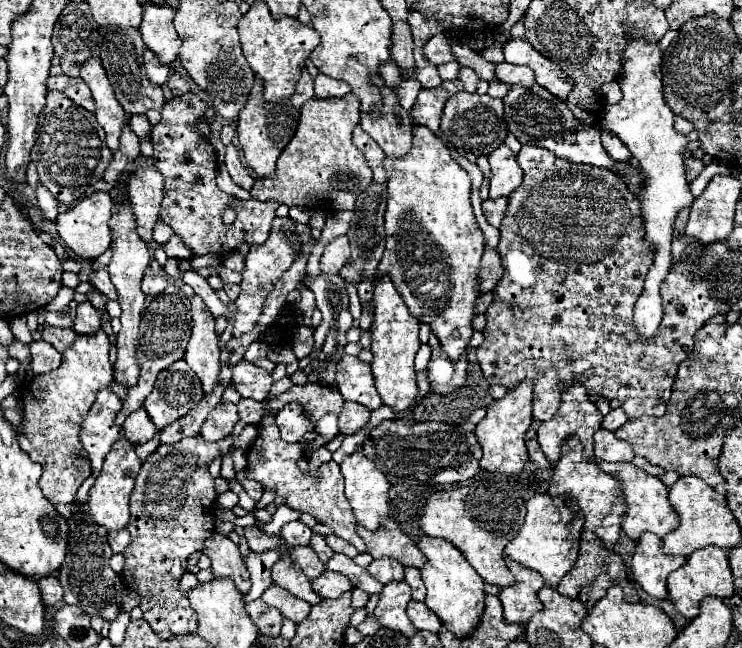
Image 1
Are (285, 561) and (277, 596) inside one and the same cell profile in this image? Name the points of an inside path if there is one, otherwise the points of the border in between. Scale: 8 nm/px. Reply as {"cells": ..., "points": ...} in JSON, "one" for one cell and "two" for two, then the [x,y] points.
{"cells":"two","points":[[273,583],[279,584],[294,596],[309,602],[311,606]]}

